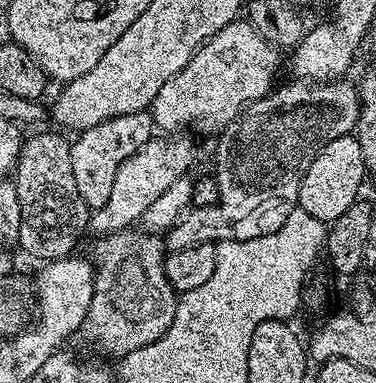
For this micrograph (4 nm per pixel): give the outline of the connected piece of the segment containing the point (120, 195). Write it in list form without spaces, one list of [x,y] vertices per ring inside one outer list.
[[[152,139],[152,141],[150,141],[149,143],[145,143],[144,145],[142,145],[142,147],[138,149],[136,153],[131,155],[129,159],[127,159],[125,163],[121,165],[121,167],[117,171],[117,179],[116,181],[113,182],[113,192],[110,193],[109,200],[105,202],[105,207],[101,207],[100,209],[94,210],[94,212],[90,214],[89,217],[90,232],[92,231],[95,232],[95,235],[106,235],[109,233],[121,233],[130,230],[132,226],[134,226],[131,225],[134,223],[134,221],[135,224],[142,222],[143,216],[145,215],[145,211],[149,211],[149,207],[151,206],[151,204],[153,204],[153,202],[157,200],[157,198],[161,196],[161,194],[163,194],[165,190],[168,189],[168,187],[170,187],[173,183],[177,183],[177,179],[181,179],[182,177],[188,176],[189,171],[187,171],[187,168],[189,168],[191,165],[190,143],[187,141],[175,141],[179,139],[163,139],[163,140],[167,140],[167,141],[159,141],[159,139]]]

